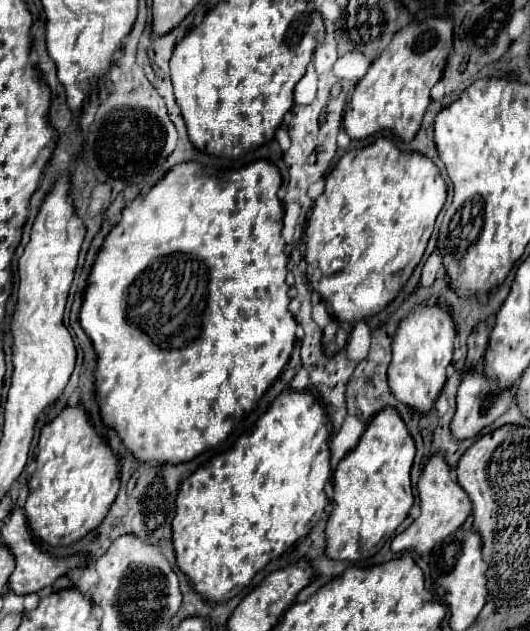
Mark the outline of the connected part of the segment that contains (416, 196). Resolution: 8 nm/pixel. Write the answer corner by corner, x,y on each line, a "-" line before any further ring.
380,136
372,144
354,148
344,154
334,170
326,176
326,188
316,198
306,226
306,264
312,288
330,302
330,312
338,320
358,322
380,312
396,298
416,264
420,262
436,216
446,204
448,188
436,164
420,152
402,152
398,146

